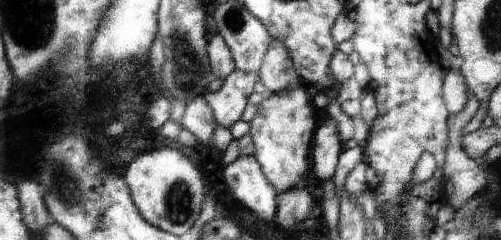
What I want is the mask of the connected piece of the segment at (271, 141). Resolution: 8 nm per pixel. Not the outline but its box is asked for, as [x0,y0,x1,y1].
[249,84,315,191]

